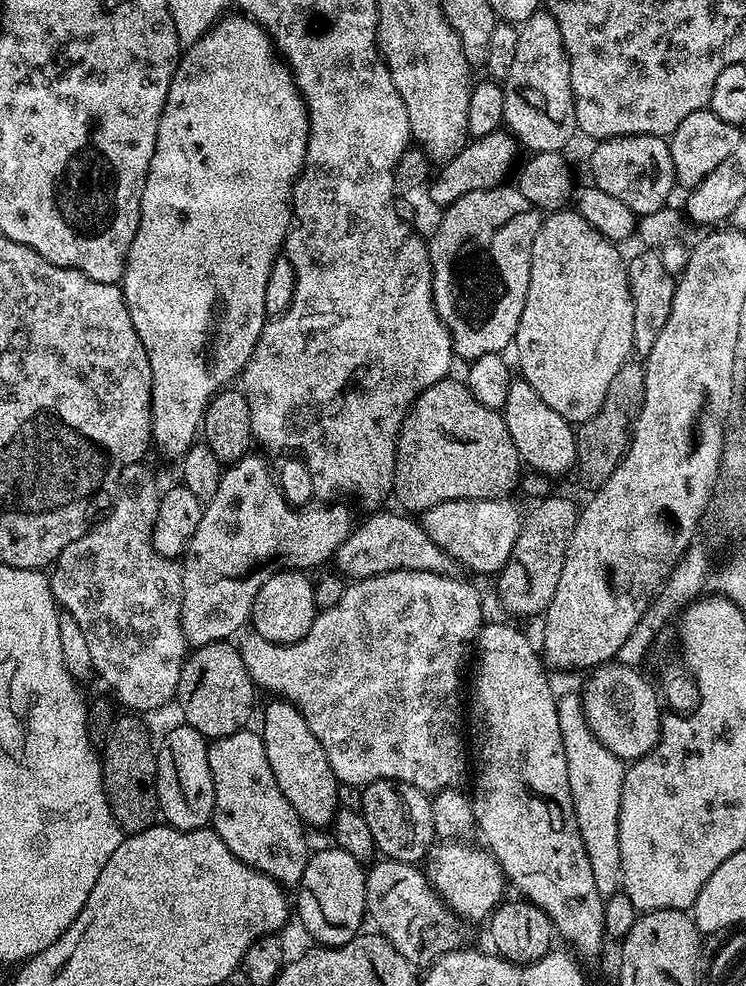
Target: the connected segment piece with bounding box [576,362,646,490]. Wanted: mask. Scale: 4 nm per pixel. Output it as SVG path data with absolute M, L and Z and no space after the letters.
M629 362L614 374L609 388L606 389L606 398L594 414L594 418L587 420L585 424L576 428L576 468L580 472L580 480L588 487L588 490L601 488L614 474L614 470L620 465L620 459L628 451L628 442L632 435L632 423L642 410L642 402L646 398L646 374L644 364Z

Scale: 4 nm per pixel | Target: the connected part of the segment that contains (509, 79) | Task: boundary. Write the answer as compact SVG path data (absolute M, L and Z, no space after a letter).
M546 10L536 11L533 16L526 18L518 29L514 61L510 72L502 82L505 127L523 147L529 146L529 151L535 153L563 151L563 147L578 129L573 87L570 86L569 58L566 54L566 46L562 42L562 30L558 30L558 22Z

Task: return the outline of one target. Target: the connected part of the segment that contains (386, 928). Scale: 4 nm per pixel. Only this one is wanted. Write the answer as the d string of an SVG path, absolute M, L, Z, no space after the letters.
M380 858L372 866L372 869L367 869L364 877L364 902L371 919L373 916L380 927L377 928L379 935L387 938L394 946L394 950L402 954L402 958L406 958L413 966L427 966L434 963L439 956L455 952L457 948L463 948L469 943L469 925L449 908L448 903L437 894L436 888L417 865Z

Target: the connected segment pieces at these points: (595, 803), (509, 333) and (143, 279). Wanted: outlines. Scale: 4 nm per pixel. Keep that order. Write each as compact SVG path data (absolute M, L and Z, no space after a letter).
M575 691L561 695L556 701L556 709L558 730L562 730L562 746L566 746L566 774L570 774L570 794L574 814L578 818L578 830L582 834L582 846L586 846L598 894L605 898L615 896L624 883L622 854L618 850L618 810L622 802L626 764L606 746L602 746L600 739L592 733Z
M501 186L491 188L490 190L474 190L470 194L462 194L462 198L458 198L455 202L447 205L443 209L444 217L440 220L440 225L436 228L432 240L427 241L428 253L430 254L430 262L432 263L432 301L436 307L436 312L440 316L440 320L446 326L446 330L452 339L452 350L457 357L460 356L464 362L471 362L482 358L482 354L494 354L495 352L503 353L504 347L511 345L516 338L518 330L518 322L522 318L522 306L526 306L526 290L530 286L530 254L534 246L534 236L538 234L540 229L540 221L542 213L529 202L525 196L520 193L519 187Z
M235 14L225 15L222 19L217 21L215 27L211 28L201 40L194 42L188 49L181 55L179 64L176 65L176 73L170 82L170 90L166 98L166 106L164 113L160 119L158 126L158 138L156 139L156 149L154 150L154 158L152 159L152 169L148 171L146 178L146 186L142 190L142 206L140 207L140 225L136 231L134 242L128 251L128 264L124 267L124 279L122 287L124 290L124 297L126 298L126 306L130 310L130 318L134 322L134 330L138 330L138 338L142 338L142 346L146 346L146 354L150 358L150 370L152 371L152 444L165 456L168 460L173 462L179 461L186 453L188 448L197 439L198 433L201 431L204 422L204 411L212 397L217 392L221 391L225 386L233 383L232 379L239 377L244 371L244 364L250 358L250 354L254 350L254 346L258 342L258 338L262 334L266 323L266 278L270 278L270 266L276 260L277 256L281 255L284 247L284 240L288 236L288 228L292 225L292 189L296 183L296 179L300 177L300 171L304 168L304 159L306 158L306 146L308 145L308 108L304 104L304 98L300 95L296 82L292 78L292 73L288 71L287 64L278 55L271 36L264 31L261 24L256 23L255 20L243 15Z

